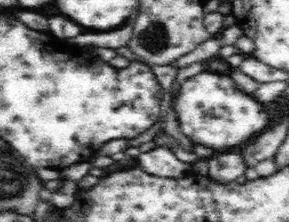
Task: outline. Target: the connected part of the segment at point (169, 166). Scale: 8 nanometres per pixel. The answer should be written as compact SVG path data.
M163 146L139 154L139 162L147 172L165 177L183 176L183 172L191 166L189 163L185 164L185 162L177 160L171 149L167 150Z

